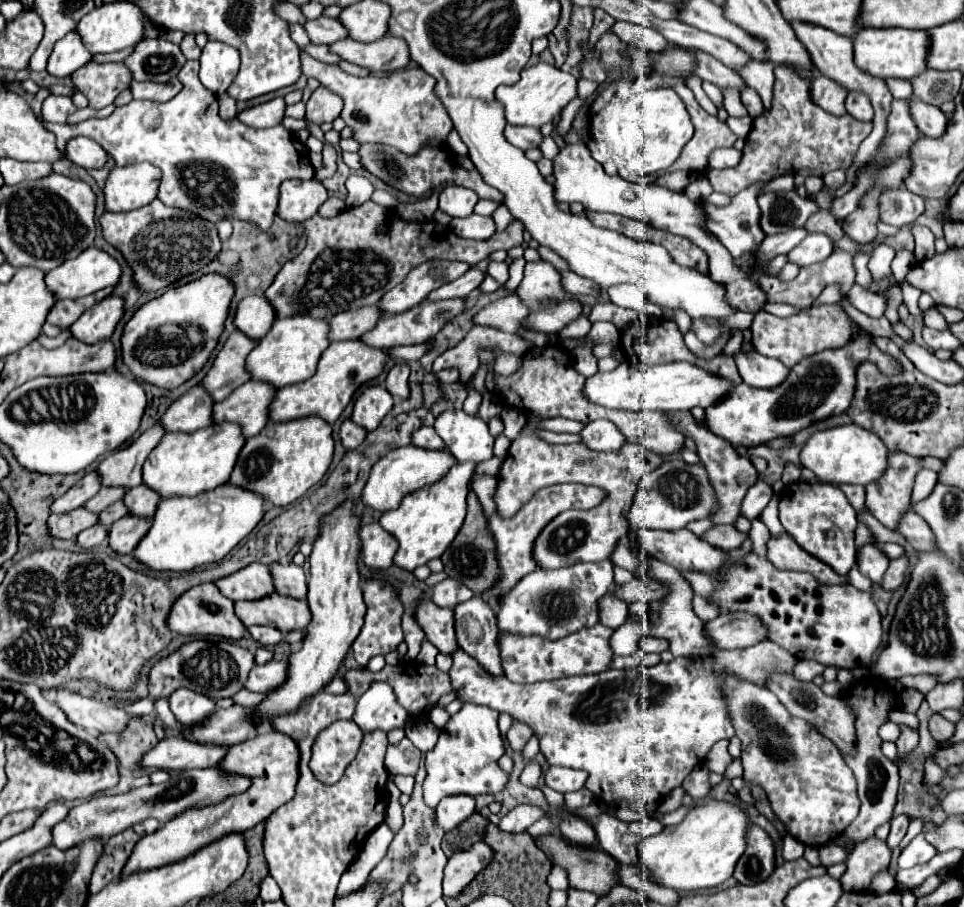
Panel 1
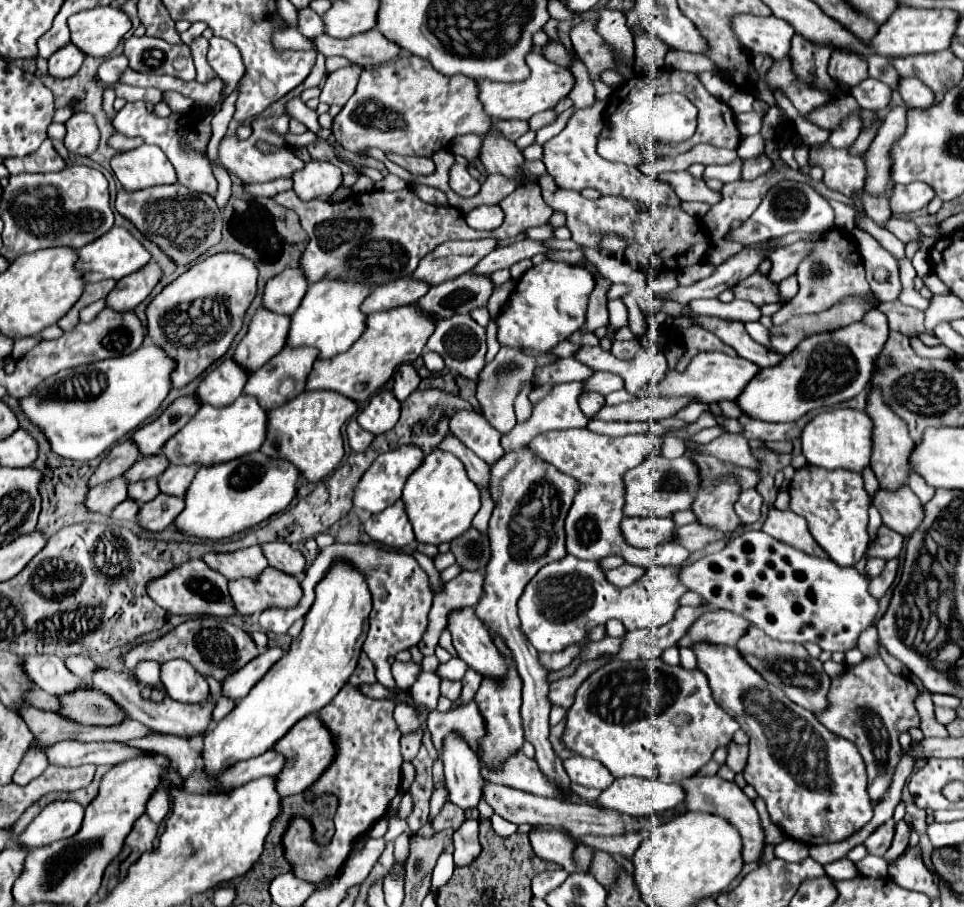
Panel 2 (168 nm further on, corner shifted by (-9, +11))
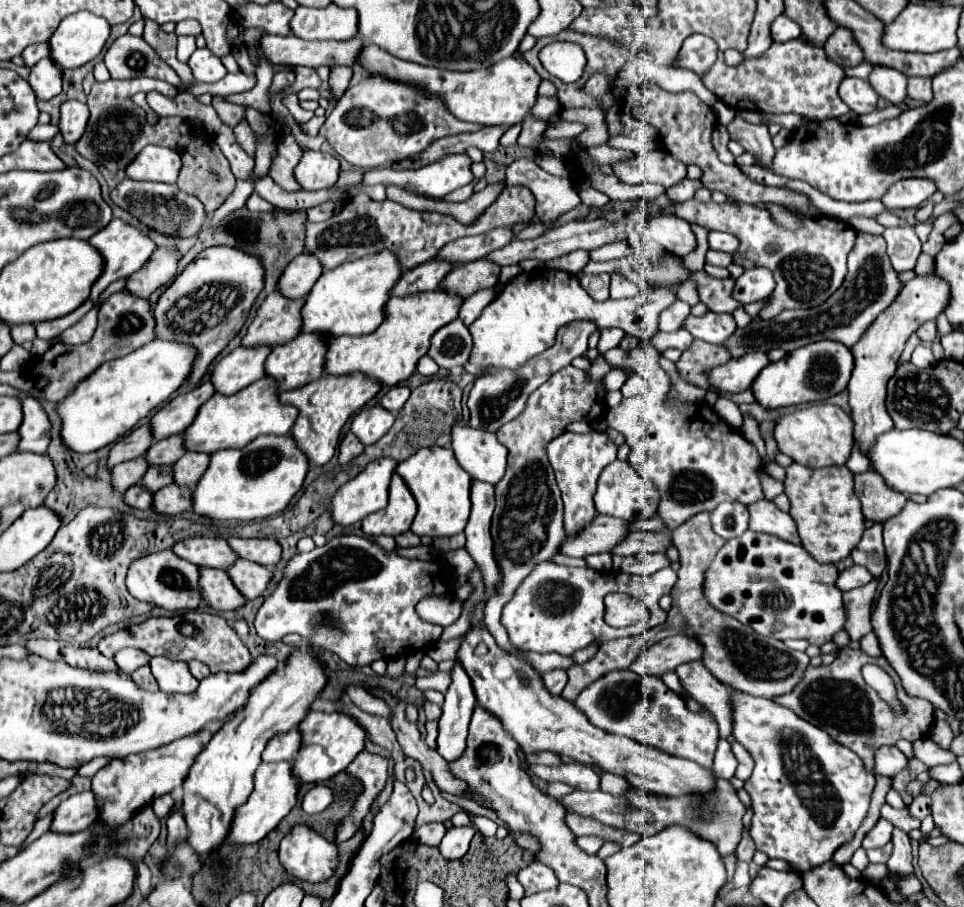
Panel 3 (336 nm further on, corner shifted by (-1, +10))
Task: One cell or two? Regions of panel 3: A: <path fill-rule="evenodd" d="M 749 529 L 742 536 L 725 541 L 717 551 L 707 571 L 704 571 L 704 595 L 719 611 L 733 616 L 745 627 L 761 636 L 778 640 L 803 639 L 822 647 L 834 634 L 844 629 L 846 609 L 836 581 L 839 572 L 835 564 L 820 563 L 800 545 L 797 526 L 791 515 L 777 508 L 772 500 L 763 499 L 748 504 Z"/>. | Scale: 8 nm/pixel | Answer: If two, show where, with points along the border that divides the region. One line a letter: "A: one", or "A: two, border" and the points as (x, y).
A: two, border (749, 529), (774, 534), (781, 539), (799, 545)

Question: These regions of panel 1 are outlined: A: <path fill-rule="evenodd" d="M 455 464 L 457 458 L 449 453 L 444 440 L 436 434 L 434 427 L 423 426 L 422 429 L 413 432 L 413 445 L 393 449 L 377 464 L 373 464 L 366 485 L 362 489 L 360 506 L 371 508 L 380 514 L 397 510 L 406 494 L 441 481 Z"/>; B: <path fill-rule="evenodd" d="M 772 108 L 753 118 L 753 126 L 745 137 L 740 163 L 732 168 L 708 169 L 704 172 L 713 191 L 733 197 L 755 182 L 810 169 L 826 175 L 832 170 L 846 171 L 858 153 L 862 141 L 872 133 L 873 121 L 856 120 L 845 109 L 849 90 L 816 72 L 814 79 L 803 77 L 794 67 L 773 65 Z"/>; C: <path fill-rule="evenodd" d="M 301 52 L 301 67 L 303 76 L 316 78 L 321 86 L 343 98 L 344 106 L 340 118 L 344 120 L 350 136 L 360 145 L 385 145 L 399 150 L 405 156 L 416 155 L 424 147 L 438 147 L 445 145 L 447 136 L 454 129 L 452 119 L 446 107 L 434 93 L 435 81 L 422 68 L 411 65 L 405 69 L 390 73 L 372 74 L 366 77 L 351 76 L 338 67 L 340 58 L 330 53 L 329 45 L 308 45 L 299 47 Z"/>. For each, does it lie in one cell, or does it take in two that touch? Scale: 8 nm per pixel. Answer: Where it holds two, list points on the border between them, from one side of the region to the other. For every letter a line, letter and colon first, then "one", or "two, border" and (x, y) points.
A: two, border (413, 445), (426, 450), (448, 452)
B: two, border (812, 80), (810, 82), (810, 97), (818, 105), (836, 115), (846, 113)
C: two, border (301, 53), (303, 51), (320, 61), (337, 65)

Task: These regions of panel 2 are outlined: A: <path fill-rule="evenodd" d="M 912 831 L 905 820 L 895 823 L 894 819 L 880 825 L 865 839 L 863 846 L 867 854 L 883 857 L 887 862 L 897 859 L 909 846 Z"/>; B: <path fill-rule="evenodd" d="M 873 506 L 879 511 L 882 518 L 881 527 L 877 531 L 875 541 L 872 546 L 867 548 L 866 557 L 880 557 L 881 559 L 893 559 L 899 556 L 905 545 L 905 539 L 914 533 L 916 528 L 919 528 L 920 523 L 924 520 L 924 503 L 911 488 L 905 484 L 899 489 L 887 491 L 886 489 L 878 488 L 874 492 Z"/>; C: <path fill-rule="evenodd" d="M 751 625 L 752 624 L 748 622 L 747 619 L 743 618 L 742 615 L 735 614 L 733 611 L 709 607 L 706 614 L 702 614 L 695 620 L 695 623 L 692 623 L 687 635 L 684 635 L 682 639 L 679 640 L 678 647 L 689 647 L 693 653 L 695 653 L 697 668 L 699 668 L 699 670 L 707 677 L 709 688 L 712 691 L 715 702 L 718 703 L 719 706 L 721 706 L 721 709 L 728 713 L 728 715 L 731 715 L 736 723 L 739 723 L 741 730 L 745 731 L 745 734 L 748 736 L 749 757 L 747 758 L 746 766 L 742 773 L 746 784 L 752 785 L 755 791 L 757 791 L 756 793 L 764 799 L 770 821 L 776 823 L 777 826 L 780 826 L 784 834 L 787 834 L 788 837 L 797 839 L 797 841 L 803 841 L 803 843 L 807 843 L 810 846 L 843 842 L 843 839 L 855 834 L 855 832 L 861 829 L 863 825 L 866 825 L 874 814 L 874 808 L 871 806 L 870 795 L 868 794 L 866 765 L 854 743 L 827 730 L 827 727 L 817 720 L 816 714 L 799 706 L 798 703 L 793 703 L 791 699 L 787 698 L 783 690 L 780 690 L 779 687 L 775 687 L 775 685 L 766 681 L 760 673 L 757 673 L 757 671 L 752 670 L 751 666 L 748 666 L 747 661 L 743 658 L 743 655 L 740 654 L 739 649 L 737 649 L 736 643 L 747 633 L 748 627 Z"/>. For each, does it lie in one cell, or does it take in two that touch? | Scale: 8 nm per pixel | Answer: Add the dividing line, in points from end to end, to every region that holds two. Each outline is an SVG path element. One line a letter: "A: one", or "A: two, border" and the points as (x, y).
A: two, border (896, 824), (892, 841), (884, 852), (884, 857)
B: two, border (881, 524), (899, 532), (905, 538)
C: two, border (735, 646), (696, 641), (690, 648)

